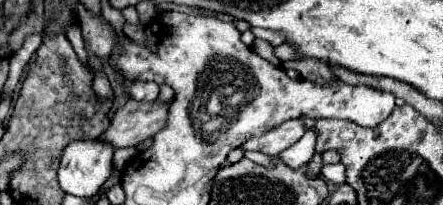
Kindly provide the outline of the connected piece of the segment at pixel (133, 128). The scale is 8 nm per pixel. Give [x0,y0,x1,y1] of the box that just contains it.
[100,100,168,148]

